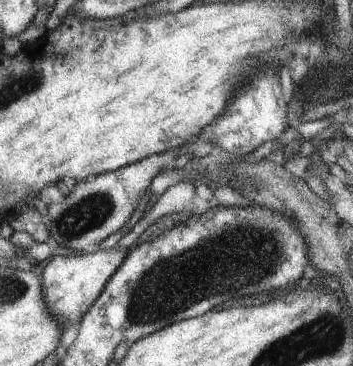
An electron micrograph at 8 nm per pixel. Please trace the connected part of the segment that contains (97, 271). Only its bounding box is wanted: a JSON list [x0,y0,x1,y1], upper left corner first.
[37,246,132,331]

